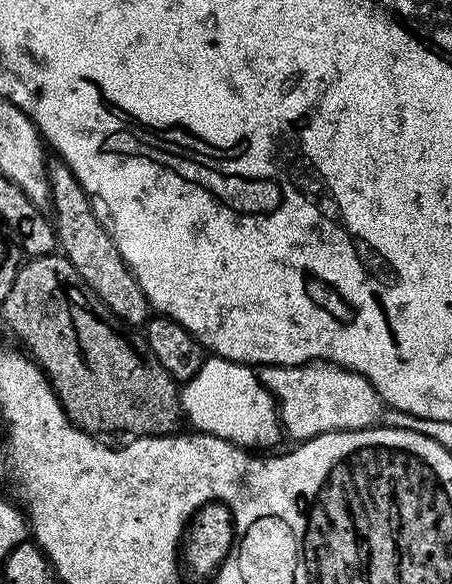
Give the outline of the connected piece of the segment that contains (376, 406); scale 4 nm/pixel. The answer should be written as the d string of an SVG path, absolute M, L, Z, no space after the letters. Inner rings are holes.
M310 362L296 364L290 368L262 367L259 372L261 382L265 389L273 395L277 402L277 415L281 422L284 435L290 436L293 442L310 440L324 432L356 432L359 428L372 428L378 423L383 411L381 395L371 386L367 378L358 372L341 368L338 364L324 362Z

